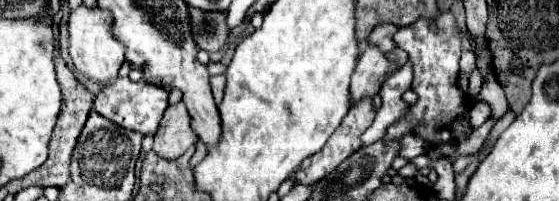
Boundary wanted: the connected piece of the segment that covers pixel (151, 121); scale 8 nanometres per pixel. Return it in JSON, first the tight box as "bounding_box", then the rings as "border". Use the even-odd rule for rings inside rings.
{"bounding_box":[94,77,168,135],"border":[[[118,77],[114,83],[102,87],[98,91],[98,95],[94,97],[94,109],[100,115],[108,117],[110,121],[114,121],[116,125],[120,125],[124,129],[140,129],[142,135],[156,133],[166,107],[168,107],[168,91],[166,89],[156,87],[148,81],[134,83],[128,77]]]}

